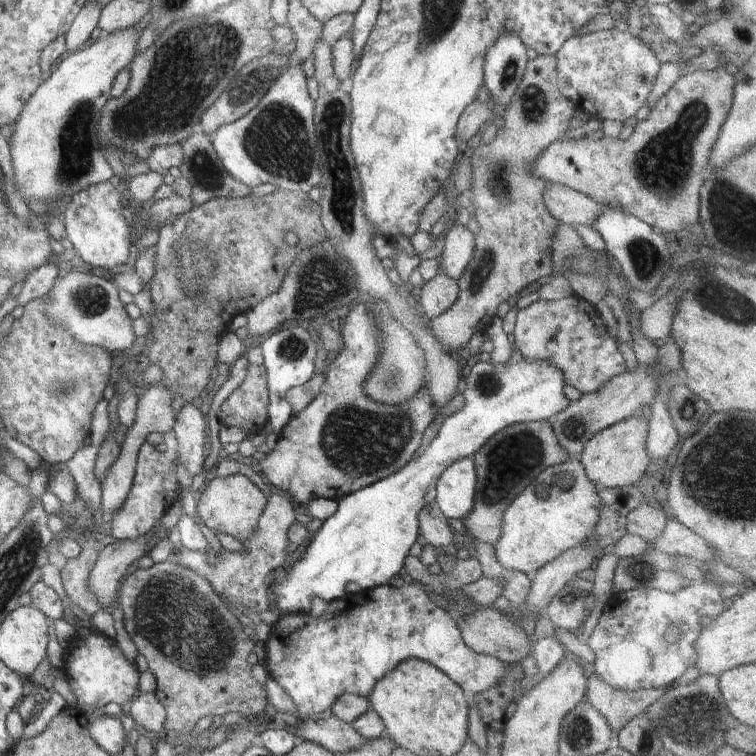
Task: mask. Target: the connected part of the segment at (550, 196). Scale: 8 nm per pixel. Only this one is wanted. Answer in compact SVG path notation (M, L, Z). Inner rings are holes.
M548 183L543 199L550 214L560 223L568 225L589 226L597 214L601 214L603 207L585 194L562 183Z

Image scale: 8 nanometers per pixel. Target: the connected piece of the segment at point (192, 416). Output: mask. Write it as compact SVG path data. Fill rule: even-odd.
M199 402L186 403L173 415L172 431L177 440L179 461L196 474L202 470L207 455L206 422L200 413Z

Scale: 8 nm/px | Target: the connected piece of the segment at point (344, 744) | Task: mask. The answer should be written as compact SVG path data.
M334 714L318 720L303 720L299 730L294 732L300 740L319 744L333 755L356 750L368 742L350 723L345 723Z

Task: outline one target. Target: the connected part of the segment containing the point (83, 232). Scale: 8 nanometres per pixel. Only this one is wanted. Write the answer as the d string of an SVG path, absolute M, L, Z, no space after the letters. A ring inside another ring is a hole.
M110 181L89 186L87 189L81 190L71 196L67 208L61 215L61 219L66 229L66 237L72 242L79 262L89 267L97 266L98 268L106 268L113 271L120 264L131 262L134 252L134 239L130 236L126 222L122 216L123 203L129 204L127 195L119 192Z

